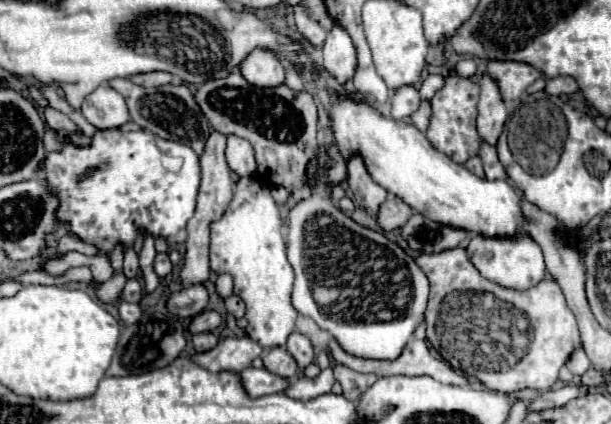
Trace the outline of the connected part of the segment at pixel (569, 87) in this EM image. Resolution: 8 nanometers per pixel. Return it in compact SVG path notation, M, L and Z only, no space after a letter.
M555 77L547 81L545 91L549 95L571 95L577 91L577 83L573 77Z

